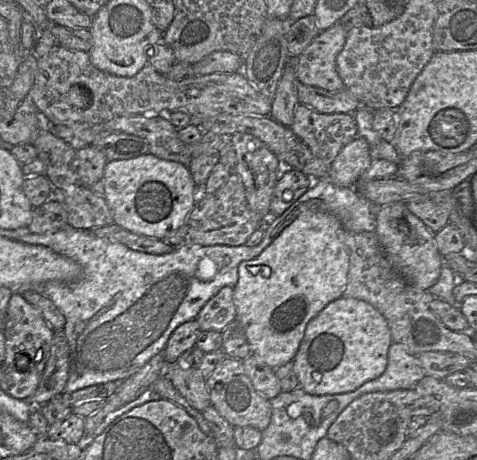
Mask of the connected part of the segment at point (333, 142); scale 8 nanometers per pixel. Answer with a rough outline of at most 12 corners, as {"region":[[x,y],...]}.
{"region":[[300,103],[290,128],[330,166],[358,136],[353,113]]}

